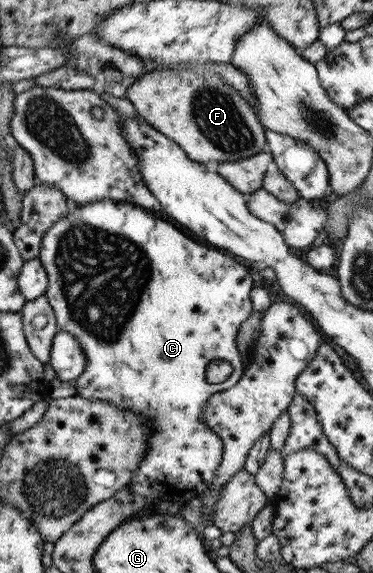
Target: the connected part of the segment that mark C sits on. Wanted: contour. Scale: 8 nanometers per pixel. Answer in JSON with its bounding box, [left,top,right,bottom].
[39,199,254,504]

